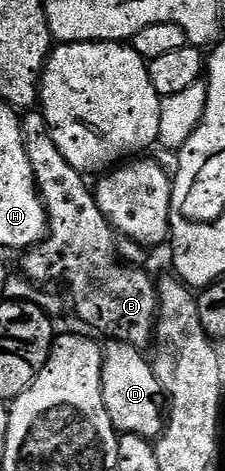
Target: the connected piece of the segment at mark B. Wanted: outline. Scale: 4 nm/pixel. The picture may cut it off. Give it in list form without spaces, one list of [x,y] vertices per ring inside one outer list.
[[[27,110],[21,121],[26,152],[32,161],[38,194],[46,206],[48,220],[48,237],[23,254],[26,256],[22,259],[21,274],[34,285],[63,283],[74,302],[75,313],[88,326],[103,331],[107,340],[139,349],[149,348],[155,342],[154,329],[158,326],[157,282],[142,271],[146,269],[127,265],[120,258],[116,231],[104,213],[100,213],[91,184],[64,161],[41,110]]]

